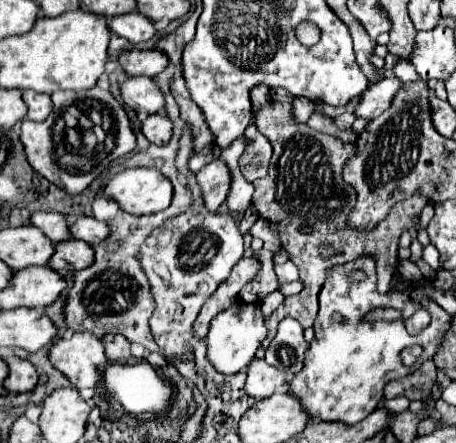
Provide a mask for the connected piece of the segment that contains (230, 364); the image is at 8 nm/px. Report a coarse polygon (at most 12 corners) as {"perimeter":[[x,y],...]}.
{"perimeter":[[258,304],[220,312],[206,336],[208,358],[234,374],[266,336]]}

